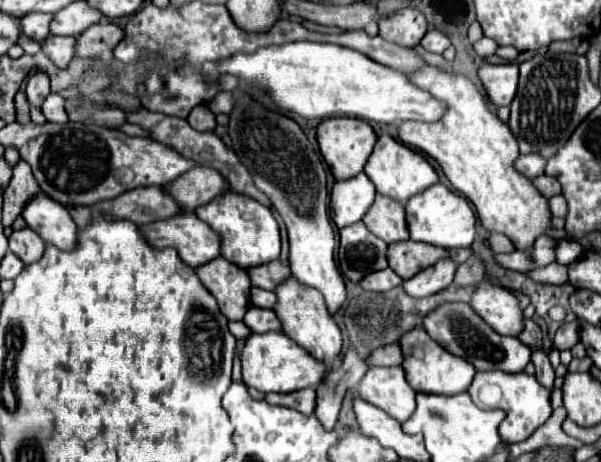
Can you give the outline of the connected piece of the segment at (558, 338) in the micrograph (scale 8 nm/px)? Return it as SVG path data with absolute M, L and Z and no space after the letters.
M572 322L572 324L562 324L554 336L552 348L550 350L570 350L580 338L580 322Z

